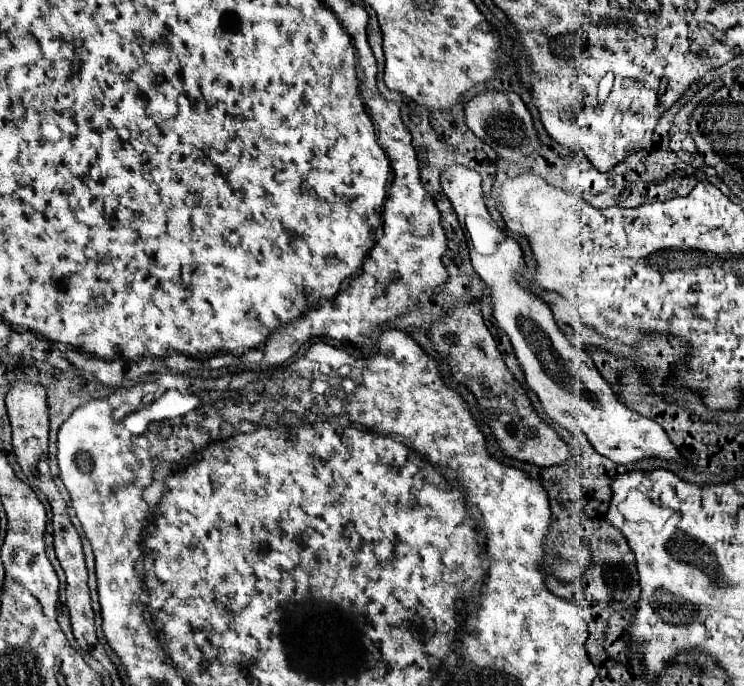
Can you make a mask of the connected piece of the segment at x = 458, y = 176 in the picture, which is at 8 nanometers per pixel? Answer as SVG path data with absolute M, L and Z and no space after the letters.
M448 167L442 171L442 189L446 197L450 199L458 219L466 219L470 215L482 217L482 219L492 219L486 205L484 205L484 195L480 187L480 175L474 169L468 167Z

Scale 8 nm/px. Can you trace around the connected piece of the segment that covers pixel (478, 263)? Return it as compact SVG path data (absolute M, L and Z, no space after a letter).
M504 237L500 243L496 243L492 253L480 253L472 241L468 247L476 273L490 287L494 319L508 335L510 343L514 343L514 353L520 361L526 383L538 395L546 415L568 431L578 427L588 437L592 447L614 463L628 465L644 457L660 457L684 463L666 431L656 421L620 405L616 393L612 393L608 381L600 377L588 353L574 347L558 329L550 307L518 283L516 277L520 275L520 269L524 269L520 245L512 237Z

